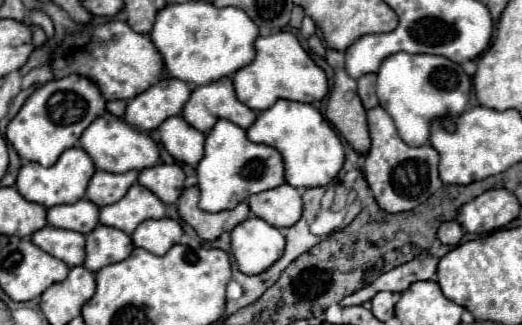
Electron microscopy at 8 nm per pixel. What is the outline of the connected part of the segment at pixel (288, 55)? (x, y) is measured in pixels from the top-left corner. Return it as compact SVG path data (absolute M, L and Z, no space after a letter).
M276 32L266 38L256 40L256 58L252 64L240 68L234 74L236 96L252 110L268 110L276 100L296 100L296 102L320 102L328 94L326 72L310 58L292 32Z

